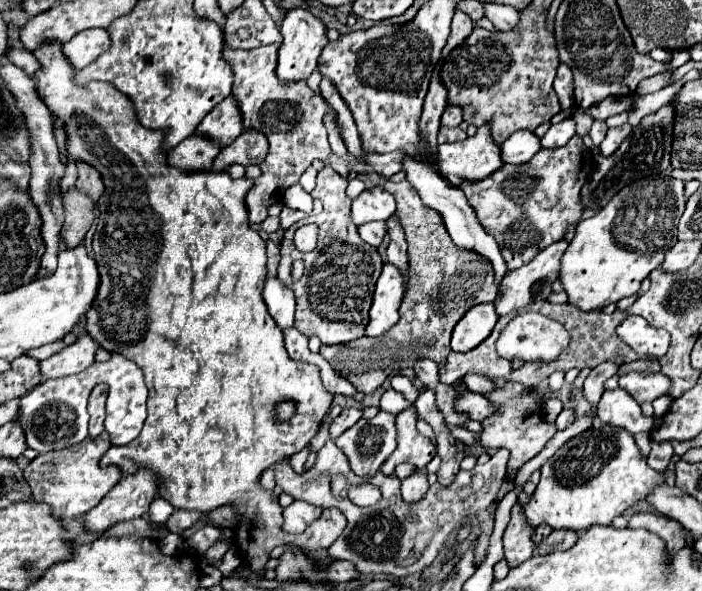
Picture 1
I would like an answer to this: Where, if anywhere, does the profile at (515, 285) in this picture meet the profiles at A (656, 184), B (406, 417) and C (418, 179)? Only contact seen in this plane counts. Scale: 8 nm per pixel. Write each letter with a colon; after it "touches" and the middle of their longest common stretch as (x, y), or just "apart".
A: touches (560, 260)
B: apart
C: touches (502, 278)

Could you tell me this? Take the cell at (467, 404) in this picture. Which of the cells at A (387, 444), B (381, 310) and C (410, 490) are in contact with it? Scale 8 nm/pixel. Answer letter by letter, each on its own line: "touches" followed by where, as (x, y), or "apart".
A: apart
B: apart
C: apart

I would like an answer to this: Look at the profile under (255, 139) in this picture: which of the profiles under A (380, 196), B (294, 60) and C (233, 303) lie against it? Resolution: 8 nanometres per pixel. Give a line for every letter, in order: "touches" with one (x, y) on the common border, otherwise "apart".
A: apart
B: apart
C: touches (218, 171)

